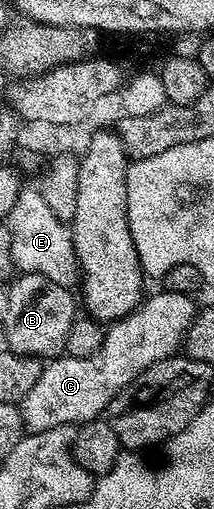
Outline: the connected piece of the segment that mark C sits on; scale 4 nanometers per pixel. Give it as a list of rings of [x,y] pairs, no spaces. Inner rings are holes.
[[[159,290],[156,296],[150,296],[148,295],[128,316],[122,316],[106,329],[104,342],[101,343],[101,348],[95,354],[88,357],[71,357],[63,354],[52,359],[44,367],[41,378],[37,378],[33,390],[29,390],[29,394],[25,394],[21,402],[23,426],[28,433],[53,430],[53,426],[65,426],[66,424],[78,426],[90,420],[100,419],[106,413],[109,402],[113,402],[115,395],[125,386],[129,386],[133,378],[149,370],[149,366],[176,355],[183,348],[183,340],[187,336],[187,331],[197,311],[194,299],[185,294],[166,290]]]

